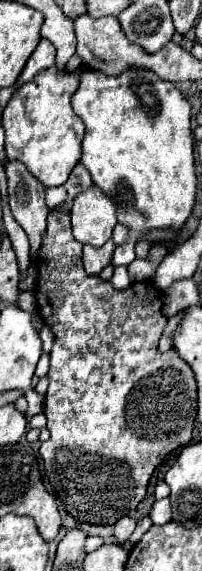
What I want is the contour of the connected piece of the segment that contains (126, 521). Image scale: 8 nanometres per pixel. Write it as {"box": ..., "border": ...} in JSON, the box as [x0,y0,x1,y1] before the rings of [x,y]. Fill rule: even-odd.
{"box":[113,517,135,543],"border":[[[121,517],[113,527],[115,527],[115,537],[117,537],[117,541],[119,541],[119,543],[125,543],[125,541],[131,537],[133,529],[135,529],[135,521],[133,521],[131,517]]]}

